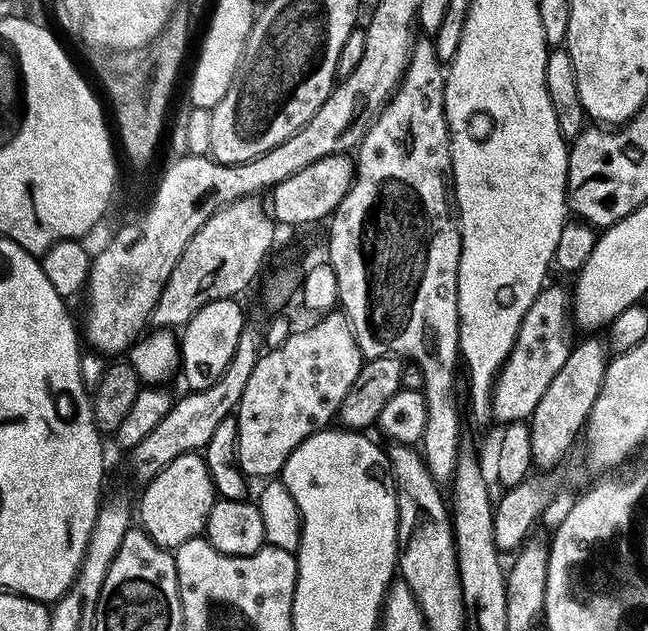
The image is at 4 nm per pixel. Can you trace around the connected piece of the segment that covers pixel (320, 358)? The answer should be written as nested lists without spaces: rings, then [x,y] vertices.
[[[333,310],[317,320],[320,321],[305,332],[293,331],[282,350],[265,351],[258,366],[254,366],[254,374],[250,374],[250,386],[246,386],[246,394],[242,394],[238,409],[236,454],[241,471],[253,481],[260,480],[263,476],[279,477],[294,450],[298,450],[298,446],[302,446],[312,436],[325,431],[331,425],[328,423],[339,417],[340,407],[346,402],[347,395],[363,372],[366,358],[343,311]]]

